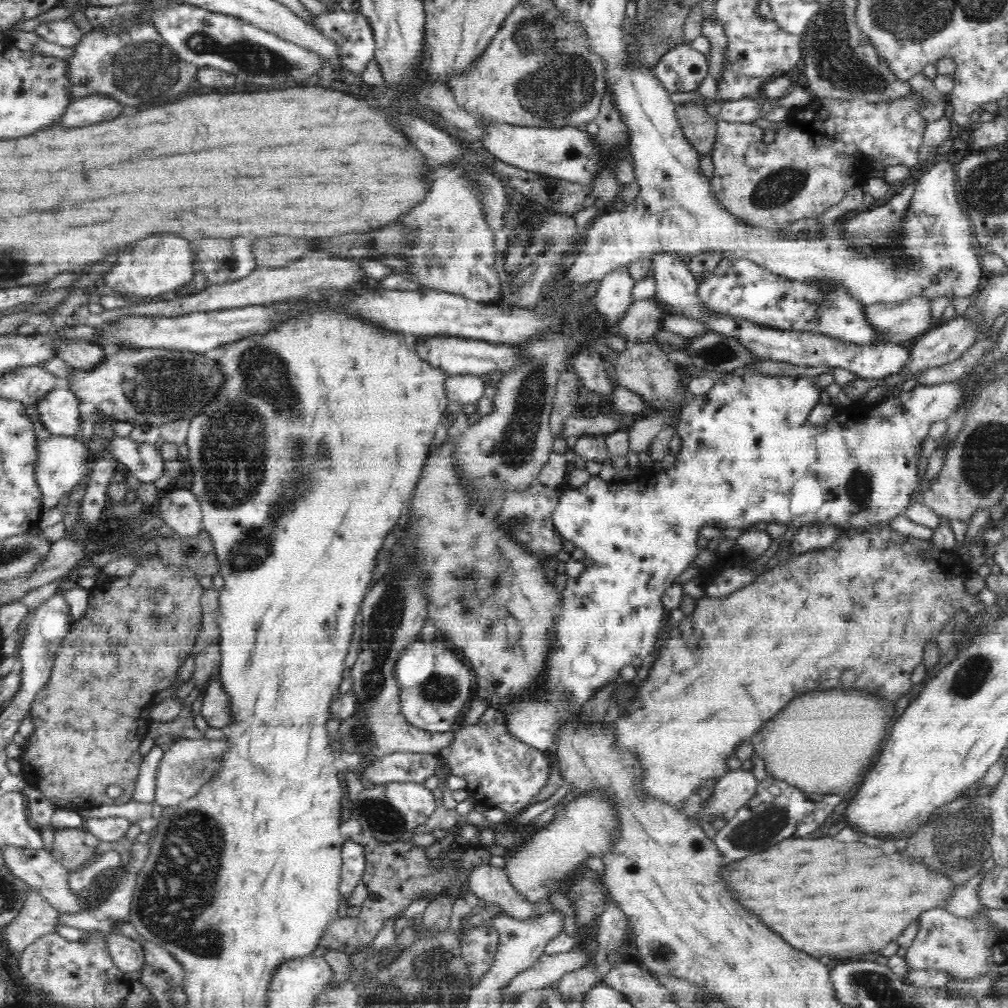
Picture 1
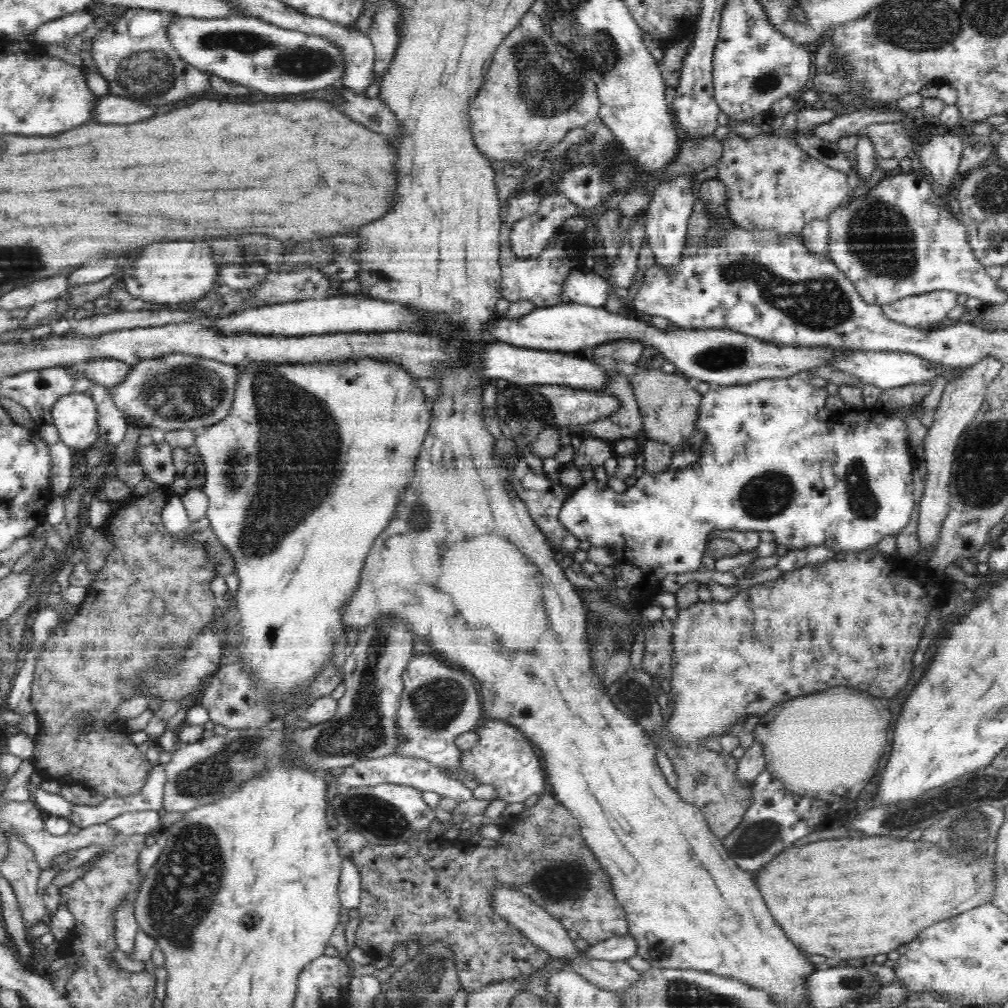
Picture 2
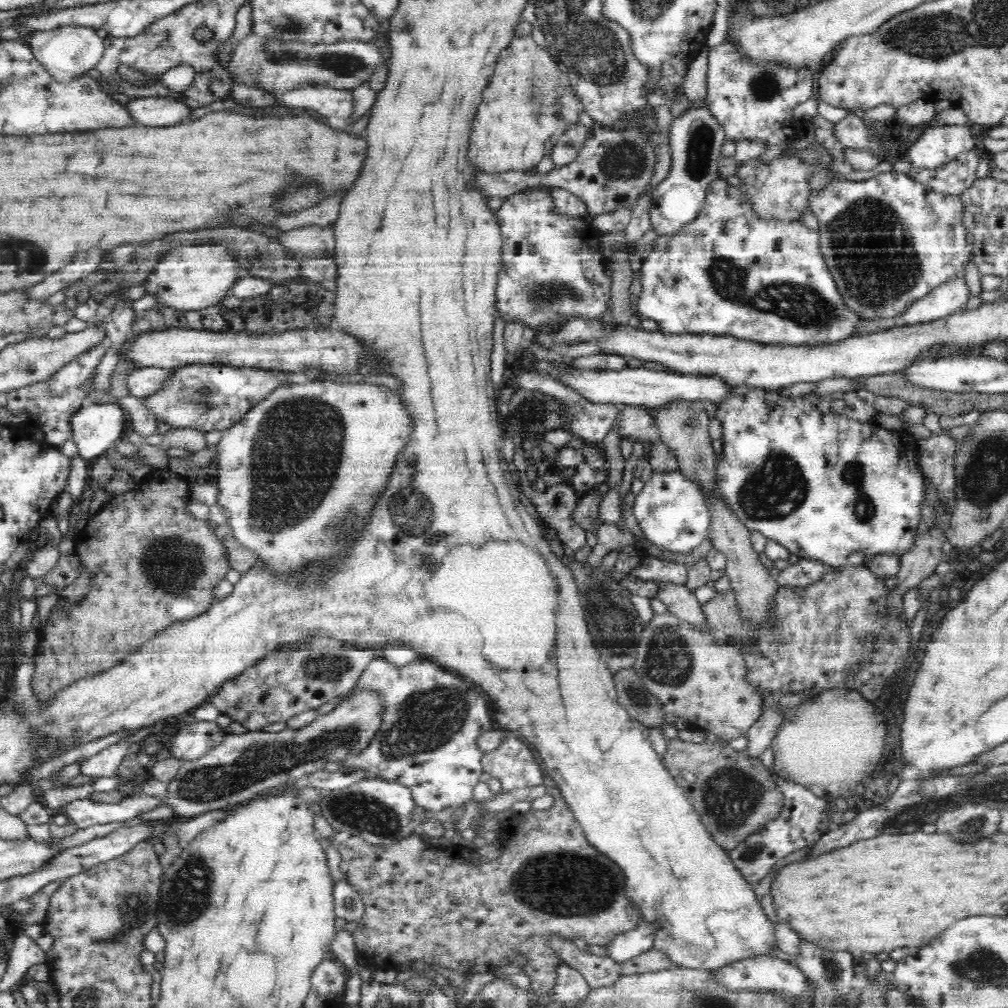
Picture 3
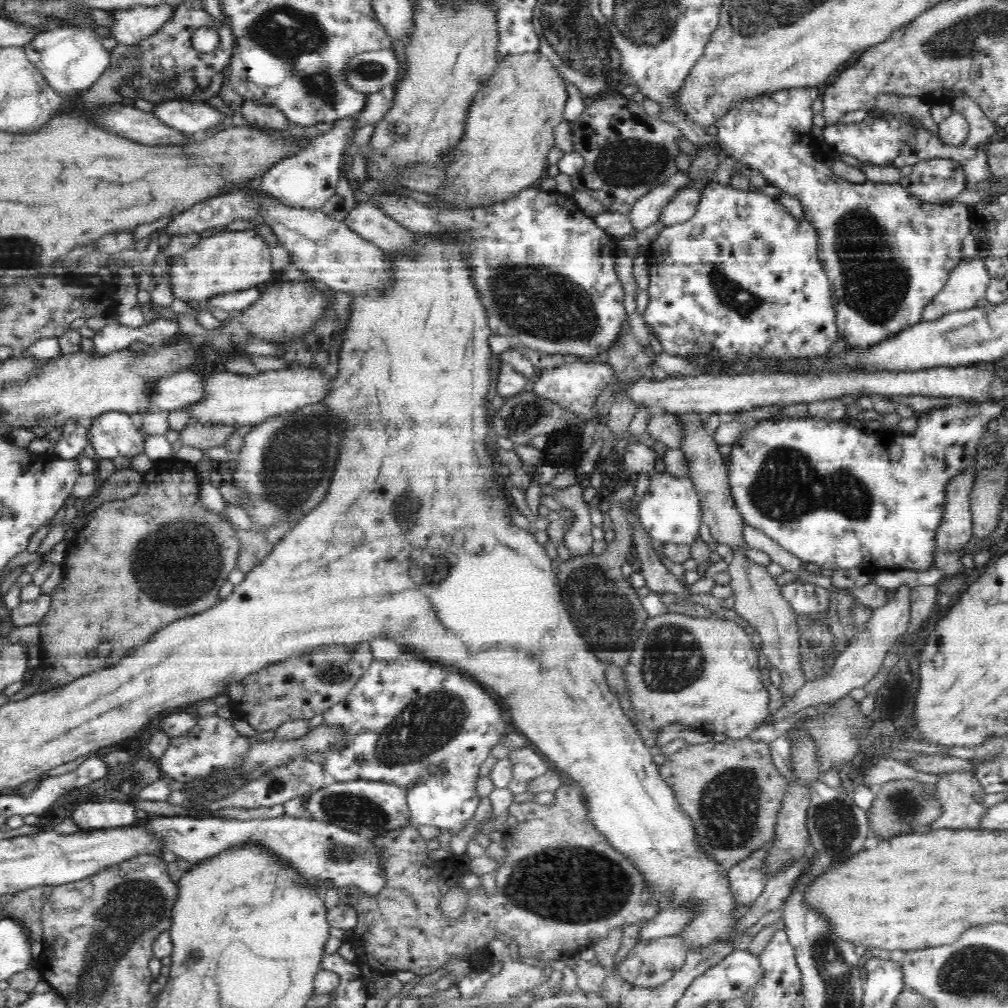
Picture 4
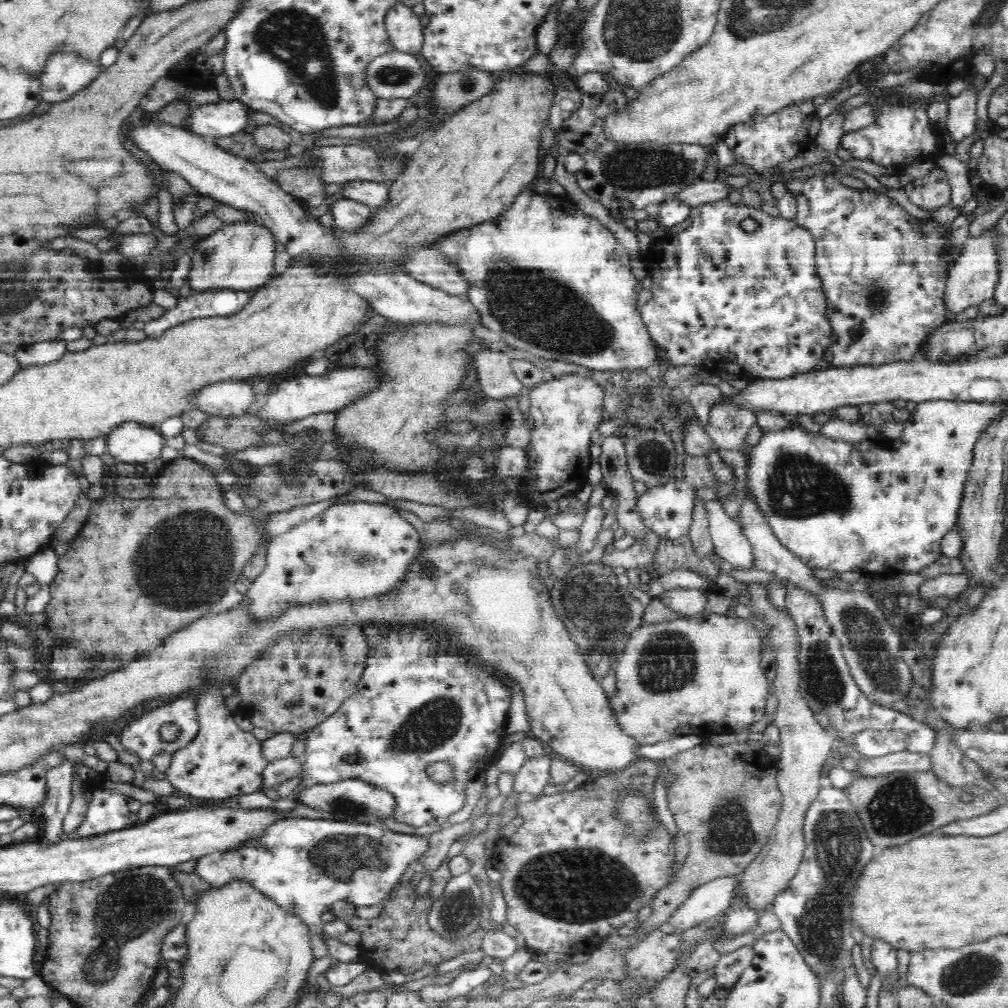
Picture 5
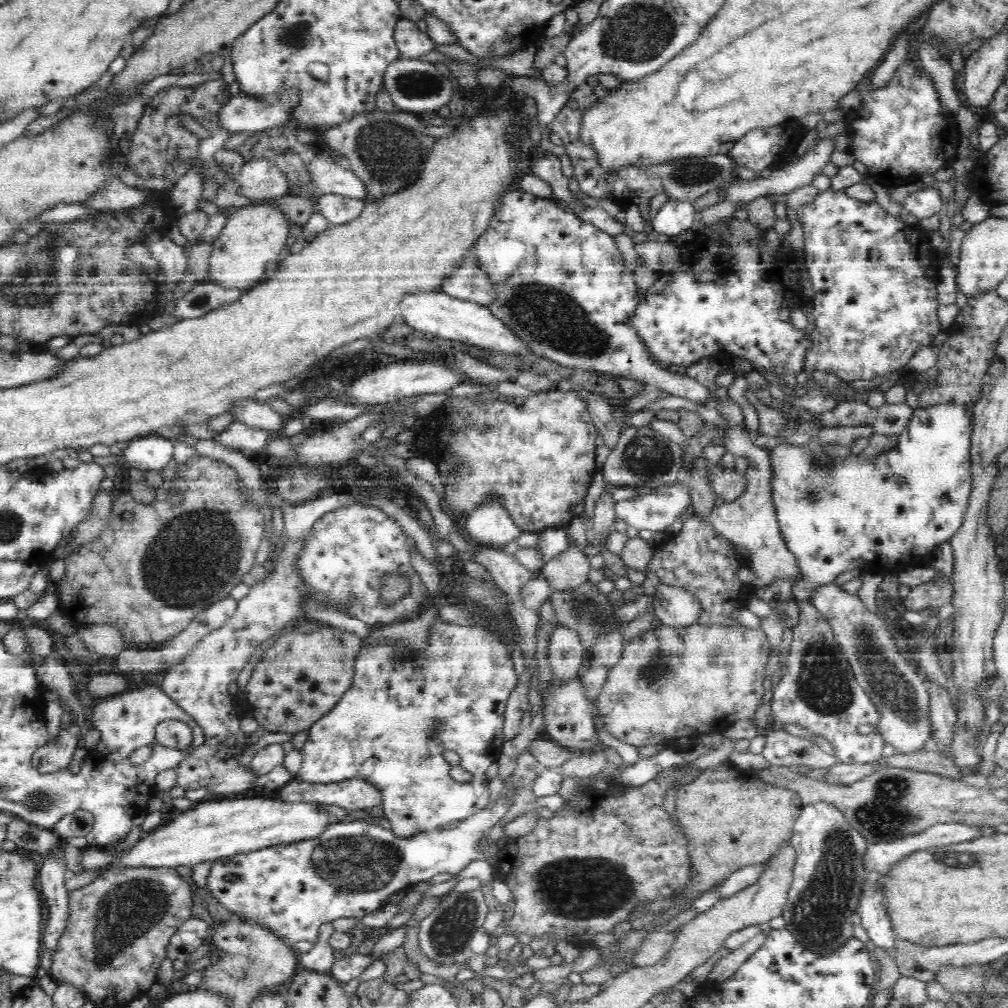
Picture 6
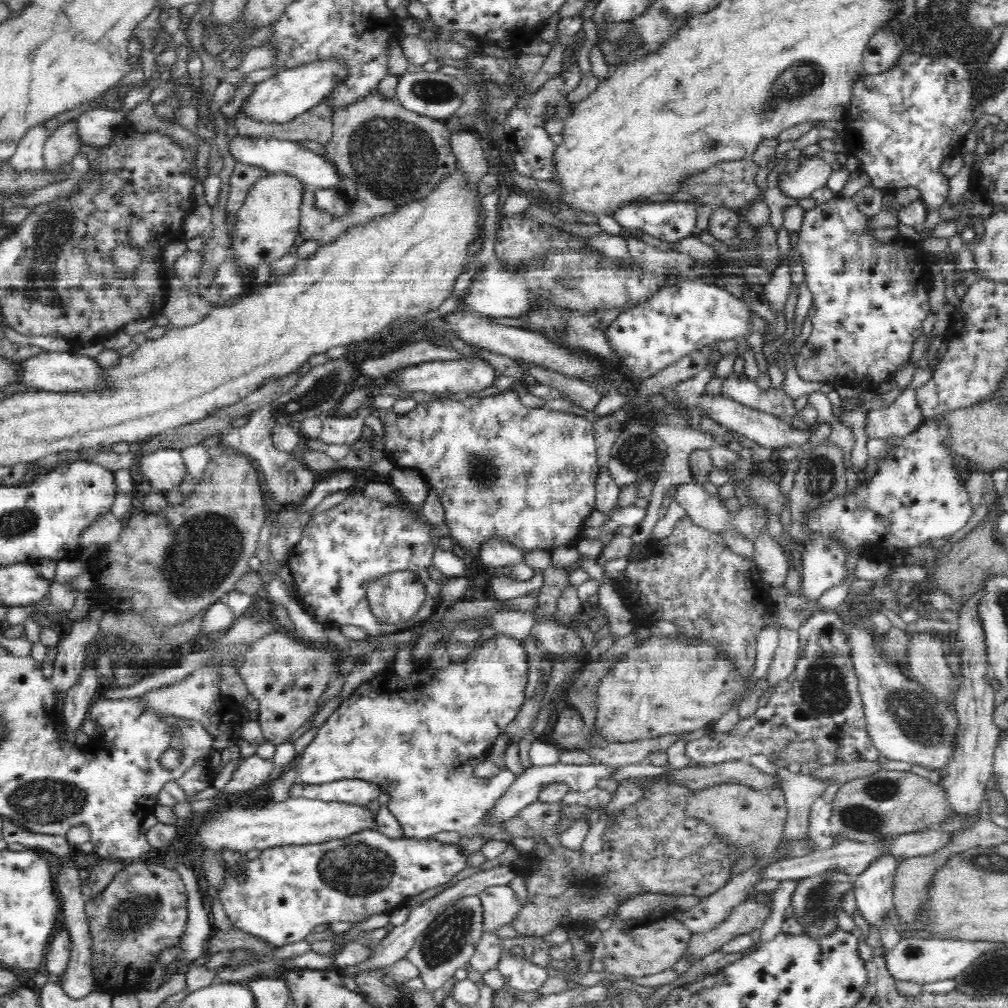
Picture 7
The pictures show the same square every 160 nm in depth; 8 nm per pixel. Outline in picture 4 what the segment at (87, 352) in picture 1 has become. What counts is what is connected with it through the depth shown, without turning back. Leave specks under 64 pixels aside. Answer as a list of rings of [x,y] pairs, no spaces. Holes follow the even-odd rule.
[[[178,371],[163,376],[155,382],[149,396],[149,403],[154,410],[178,410],[189,407],[203,397],[203,375],[194,371]]]

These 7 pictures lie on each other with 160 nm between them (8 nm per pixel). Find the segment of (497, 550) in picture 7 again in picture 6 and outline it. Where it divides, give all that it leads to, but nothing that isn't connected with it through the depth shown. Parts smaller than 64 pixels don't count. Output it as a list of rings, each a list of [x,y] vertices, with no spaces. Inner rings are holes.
[[[488,500],[482,502],[460,530],[472,542],[480,545],[492,545],[504,548],[510,541],[518,538],[520,529],[514,524],[505,506],[499,502]]]

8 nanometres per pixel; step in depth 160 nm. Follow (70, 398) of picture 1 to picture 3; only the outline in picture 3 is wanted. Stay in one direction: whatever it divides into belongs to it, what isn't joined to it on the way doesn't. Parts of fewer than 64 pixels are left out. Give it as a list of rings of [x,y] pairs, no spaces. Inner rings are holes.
[[[92,403],[72,413],[72,442],[86,462],[103,456],[124,432],[124,412],[116,404]]]

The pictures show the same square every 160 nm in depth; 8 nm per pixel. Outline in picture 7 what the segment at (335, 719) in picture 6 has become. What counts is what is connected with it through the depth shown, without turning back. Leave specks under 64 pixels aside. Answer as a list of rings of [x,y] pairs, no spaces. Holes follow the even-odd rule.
[[[496,634],[483,643],[475,645],[472,654],[467,656],[465,661],[461,663],[451,662],[447,667],[442,667],[441,669],[436,667],[426,667],[421,671],[415,669],[412,676],[414,677],[414,682],[418,682],[418,690],[408,692],[408,702],[398,694],[376,694],[374,698],[372,696],[358,696],[358,689],[356,689],[352,698],[344,699],[340,706],[330,714],[330,717],[317,730],[312,742],[297,757],[298,782],[303,785],[326,784],[350,778],[374,782],[374,784],[379,785],[381,792],[390,794],[390,799],[387,803],[388,810],[402,825],[404,837],[406,838],[428,840],[432,839],[432,836],[440,834],[440,832],[454,832],[454,834],[460,836],[460,839],[478,839],[478,841],[482,841],[482,845],[486,842],[506,842],[506,844],[512,845],[514,838],[518,836],[514,836],[507,831],[505,827],[506,820],[493,822],[491,818],[493,817],[494,807],[498,804],[498,801],[502,800],[514,782],[494,782],[494,778],[492,778],[492,784],[480,784],[476,780],[474,773],[472,773],[472,766],[487,758],[488,748],[491,748],[499,734],[506,730],[508,724],[516,719],[521,712],[521,707],[525,702],[524,688],[526,688],[527,674],[527,655],[521,642],[506,635]]]

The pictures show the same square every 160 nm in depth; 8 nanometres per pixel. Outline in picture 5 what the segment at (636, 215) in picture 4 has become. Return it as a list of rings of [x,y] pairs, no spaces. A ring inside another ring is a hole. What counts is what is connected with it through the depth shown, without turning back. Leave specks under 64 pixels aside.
[[[732,175],[715,180],[702,179],[701,181],[694,181],[692,185],[686,185],[676,196],[670,197],[665,202],[658,203],[654,207],[648,208],[649,219],[655,220],[657,218],[658,208],[662,204],[681,203],[695,207],[709,202],[728,199],[727,196],[731,187],[738,189],[750,183],[751,180],[749,177]]]

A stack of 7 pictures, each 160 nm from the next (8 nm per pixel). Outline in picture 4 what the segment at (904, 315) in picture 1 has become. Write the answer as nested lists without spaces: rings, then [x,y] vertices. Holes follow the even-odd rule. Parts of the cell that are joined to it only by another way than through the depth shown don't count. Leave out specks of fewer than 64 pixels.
[[[980,256],[973,257],[969,262],[962,260],[951,270],[945,286],[941,288],[941,292],[925,306],[921,317],[924,321],[929,321],[940,318],[952,311],[976,307],[978,300],[982,300],[986,296],[990,280],[991,276]]]

